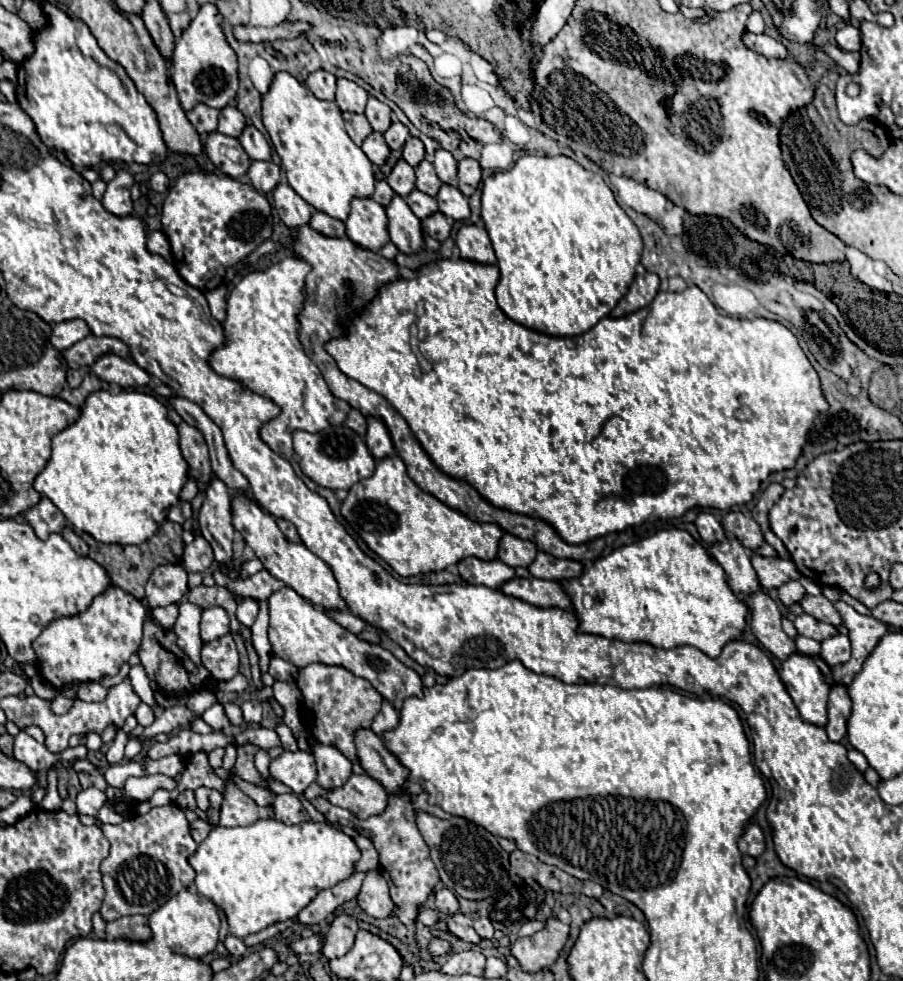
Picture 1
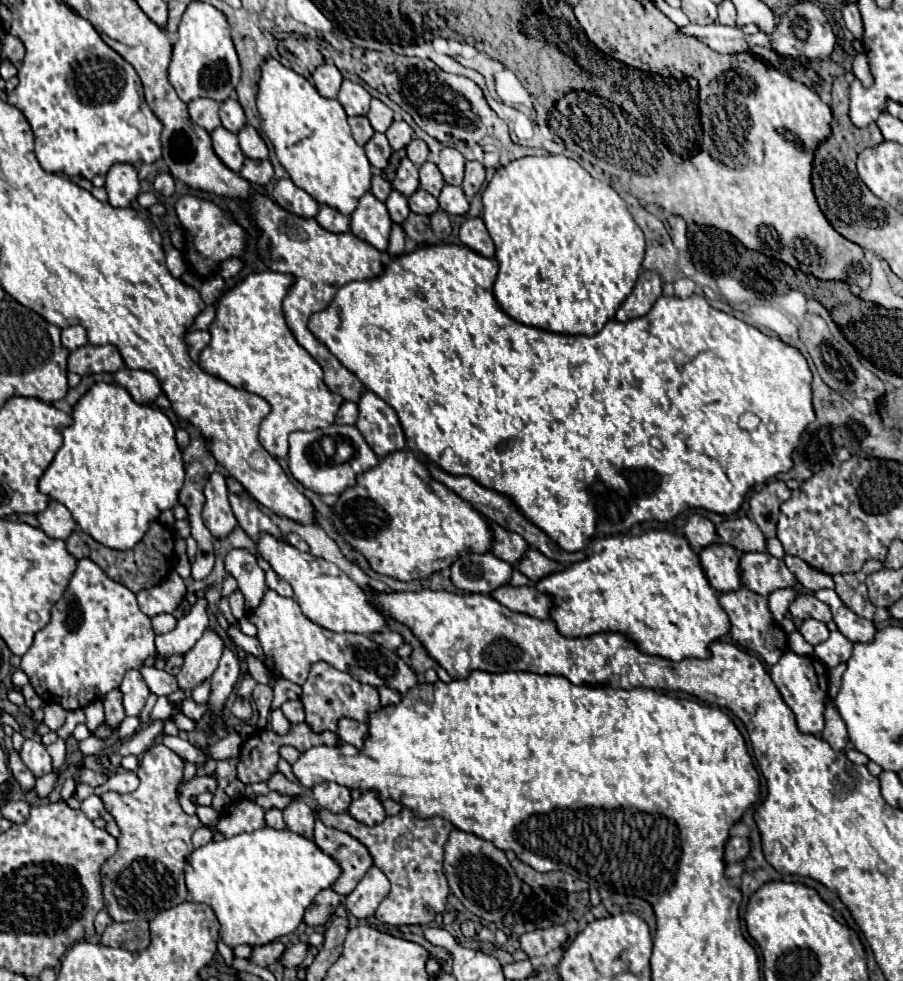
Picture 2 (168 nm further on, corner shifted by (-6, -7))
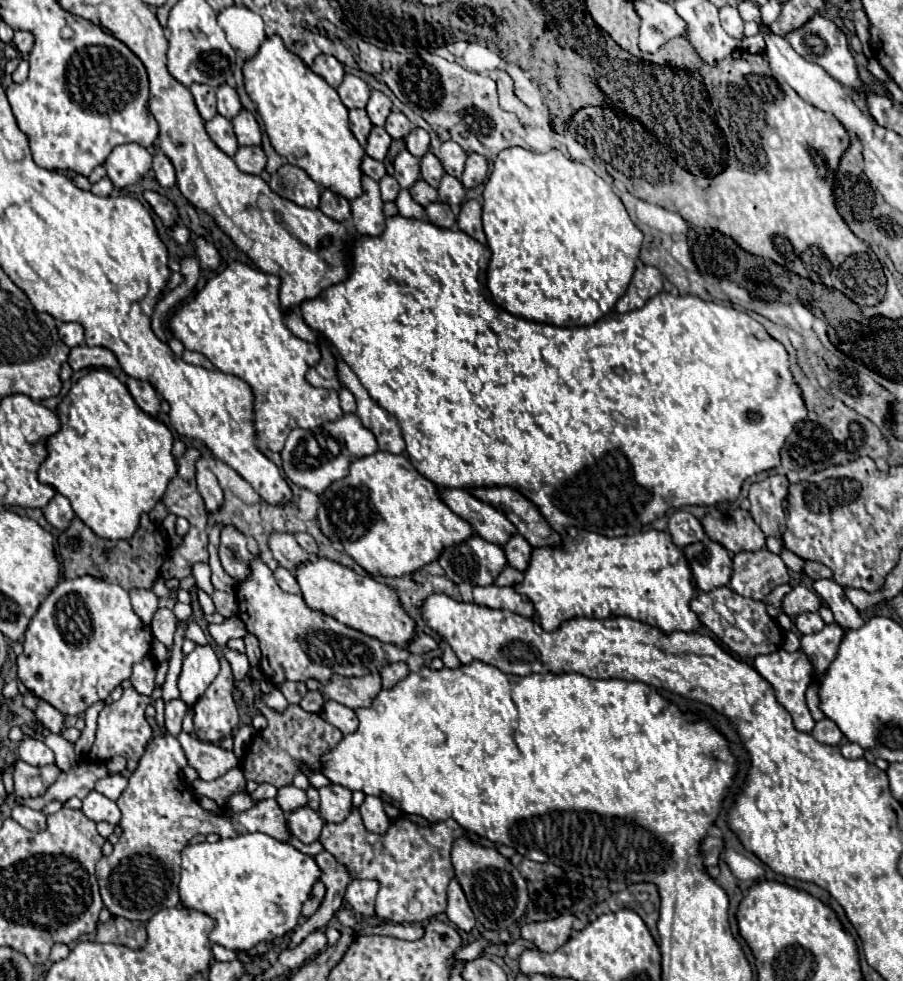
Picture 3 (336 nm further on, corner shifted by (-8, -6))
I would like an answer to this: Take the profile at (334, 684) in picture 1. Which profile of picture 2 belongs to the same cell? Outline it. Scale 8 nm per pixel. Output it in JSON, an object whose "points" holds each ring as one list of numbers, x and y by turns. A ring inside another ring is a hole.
{"points":[[319,661,311,667,309,677,303,685,303,695,301,701,305,705,305,715,307,715,307,723,311,725,313,731,337,731,337,721,347,715,351,719,359,719,359,721,367,721,367,715,371,711,377,711,381,707,379,703,379,693,373,685,363,685,359,681,355,681,351,675,337,671,335,667]]}

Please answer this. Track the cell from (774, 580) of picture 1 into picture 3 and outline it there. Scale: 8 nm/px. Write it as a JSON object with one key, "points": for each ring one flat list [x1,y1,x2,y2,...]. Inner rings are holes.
{"points":[[767,548,757,552,739,552,733,556,733,576,729,586,741,596,763,600,775,586,787,582,787,566,781,556,769,552]]}

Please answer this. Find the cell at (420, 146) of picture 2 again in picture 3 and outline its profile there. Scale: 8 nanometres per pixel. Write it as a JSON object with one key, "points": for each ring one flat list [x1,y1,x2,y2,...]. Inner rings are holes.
{"points":[[413,128,405,138,405,144,413,156,423,158,429,152,429,134,423,128]]}

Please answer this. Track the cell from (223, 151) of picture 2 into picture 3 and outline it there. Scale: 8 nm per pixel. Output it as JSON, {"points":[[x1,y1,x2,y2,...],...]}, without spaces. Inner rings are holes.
{"points":[[217,114,213,120,209,120,209,122,205,124,205,128,207,128,209,138,211,138,227,156,233,156,233,154,237,152,239,144,237,144,237,138,235,138,231,120,227,120,227,118,223,118,223,116]]}

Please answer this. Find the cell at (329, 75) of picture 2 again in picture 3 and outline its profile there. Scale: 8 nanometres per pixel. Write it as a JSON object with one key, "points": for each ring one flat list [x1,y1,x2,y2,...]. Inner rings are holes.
{"points":[[327,54,317,56,315,62,313,62,313,66,311,66,311,70,313,70,315,74,319,74,319,76,321,76,329,86,333,86,333,88,337,88,337,86,343,82,343,76,345,76,343,64,341,64,337,58,327,56]]}

